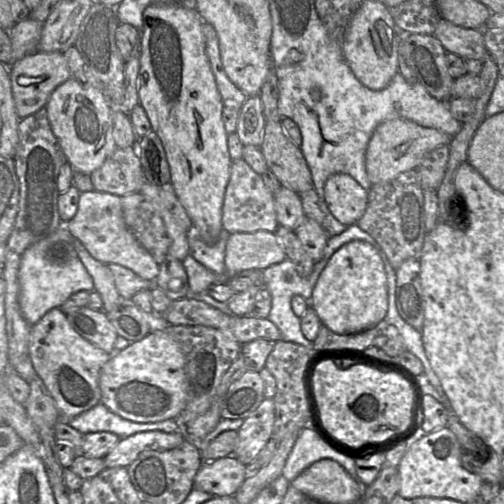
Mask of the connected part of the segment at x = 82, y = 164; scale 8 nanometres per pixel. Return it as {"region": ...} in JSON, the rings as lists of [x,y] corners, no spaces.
{"region":[[[72,77],[52,92],[46,109],[52,132],[75,172],[90,176],[117,149],[112,105],[99,89],[83,85]]]}

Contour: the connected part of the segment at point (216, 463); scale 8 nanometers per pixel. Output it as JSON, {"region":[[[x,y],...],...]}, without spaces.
{"region":[[[230,455],[204,461],[194,477],[193,488],[213,496],[233,496],[246,477],[246,465]]]}

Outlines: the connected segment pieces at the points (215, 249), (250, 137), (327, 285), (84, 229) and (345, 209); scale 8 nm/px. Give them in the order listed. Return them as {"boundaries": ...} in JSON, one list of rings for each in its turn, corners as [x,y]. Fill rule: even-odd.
{"boundaries":[[[[222,229],[216,243],[207,245],[193,233],[188,234],[189,254],[215,274],[222,274],[226,272],[225,250],[229,236],[230,233]]],[[[259,95],[247,97],[240,107],[236,133],[244,145],[260,147],[266,119]]],[[[361,240],[342,245],[321,272],[310,299],[322,325],[337,334],[357,334],[384,320],[388,310],[387,276],[377,250]]],[[[98,191],[81,192],[75,216],[65,224],[91,256],[105,264],[118,264],[145,280],[155,281],[159,265],[128,230],[121,207],[121,197]]],[[[335,173],[324,185],[324,201],[330,213],[343,225],[356,224],[363,216],[368,192],[348,174]]]]}

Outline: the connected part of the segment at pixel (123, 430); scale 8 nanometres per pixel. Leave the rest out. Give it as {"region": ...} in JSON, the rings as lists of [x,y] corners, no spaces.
{"region":[[[101,402],[91,409],[69,419],[68,425],[82,434],[107,431],[116,434],[120,438],[144,431],[183,434],[182,427],[174,419],[149,423],[133,422],[112,412]]]}

